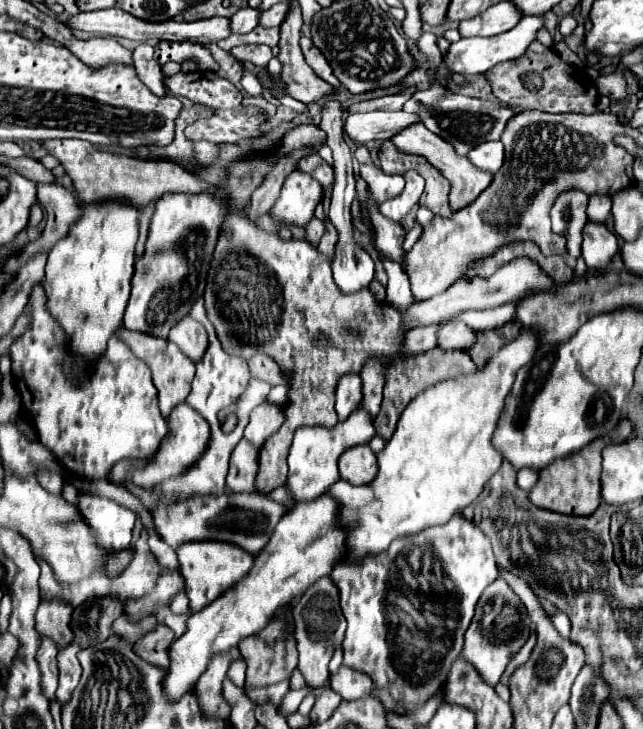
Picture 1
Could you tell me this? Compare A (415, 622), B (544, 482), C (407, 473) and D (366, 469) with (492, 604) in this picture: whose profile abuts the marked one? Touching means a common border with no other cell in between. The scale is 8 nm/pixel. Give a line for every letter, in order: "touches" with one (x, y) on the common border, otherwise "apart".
A: touches (474, 613)
B: apart
C: apart
D: apart

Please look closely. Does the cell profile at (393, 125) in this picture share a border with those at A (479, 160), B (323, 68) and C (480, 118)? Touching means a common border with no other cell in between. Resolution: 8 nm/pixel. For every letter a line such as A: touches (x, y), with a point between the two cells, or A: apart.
A: apart
B: apart
C: touches (413, 112)

